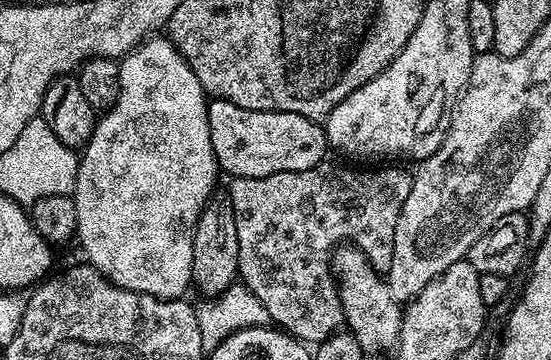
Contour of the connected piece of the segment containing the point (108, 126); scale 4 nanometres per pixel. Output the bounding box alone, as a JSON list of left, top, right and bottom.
[73,37,217,299]

